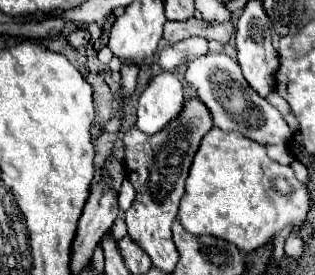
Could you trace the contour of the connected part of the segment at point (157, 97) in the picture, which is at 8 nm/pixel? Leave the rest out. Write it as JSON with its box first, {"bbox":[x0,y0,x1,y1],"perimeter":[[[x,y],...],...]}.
{"bbox":[137,72,185,134],"perimeter":[[[159,72],[139,96],[137,128],[145,134],[155,134],[181,112],[183,102],[185,90],[177,76],[173,72]]]}

